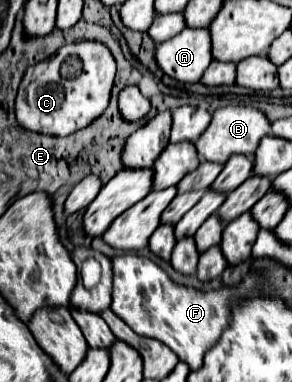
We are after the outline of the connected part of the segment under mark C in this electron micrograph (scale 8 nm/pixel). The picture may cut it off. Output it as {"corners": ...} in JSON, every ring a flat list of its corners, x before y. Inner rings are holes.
{"corners":[[82,40,70,46,62,46,58,54,52,54,50,58,26,70,16,96,16,118,22,128,32,132,52,134,52,136,74,134,76,130,88,126,94,118,98,118,106,110,114,76,116,76,116,60,106,44,94,40],[68,56,80,56,84,64,82,74,72,80,62,78,60,74,60,64]]}

